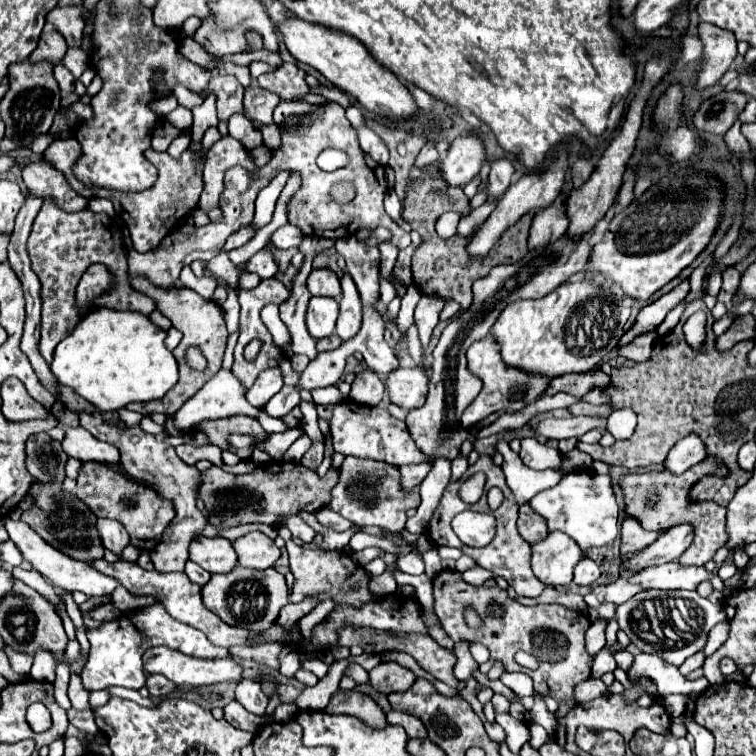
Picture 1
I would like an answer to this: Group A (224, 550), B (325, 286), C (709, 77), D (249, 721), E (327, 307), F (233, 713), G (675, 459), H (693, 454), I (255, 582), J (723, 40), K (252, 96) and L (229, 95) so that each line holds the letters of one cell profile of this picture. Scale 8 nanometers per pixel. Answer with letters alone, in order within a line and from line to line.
A
B
C J
D F
E
G H
I
K
L

